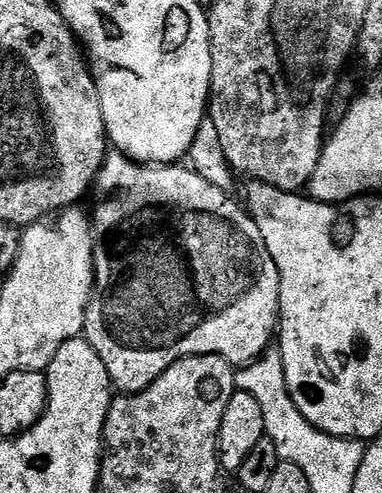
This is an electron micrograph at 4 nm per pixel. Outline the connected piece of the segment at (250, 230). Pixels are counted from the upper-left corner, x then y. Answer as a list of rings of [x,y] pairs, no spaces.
[[[119,151],[109,152],[104,158],[100,173],[96,176],[95,192],[116,193],[105,205],[96,209],[96,214],[91,214],[90,220],[94,226],[94,263],[96,264],[96,287],[92,290],[92,298],[86,311],[84,320],[83,338],[98,351],[98,359],[106,363],[106,371],[110,375],[113,386],[121,394],[140,393],[162,371],[166,371],[174,362],[183,357],[195,357],[198,353],[218,353],[233,355],[236,353],[235,364],[243,367],[251,365],[265,353],[269,352],[274,334],[278,329],[280,319],[280,272],[270,255],[266,251],[266,239],[262,239],[262,231],[258,231],[258,223],[249,215],[247,208],[240,205],[231,196],[231,192],[214,187],[214,183],[206,183],[202,175],[198,175],[183,164],[171,165],[142,165],[139,161],[131,161],[128,156]]]

